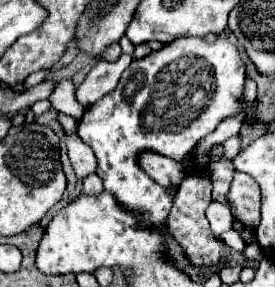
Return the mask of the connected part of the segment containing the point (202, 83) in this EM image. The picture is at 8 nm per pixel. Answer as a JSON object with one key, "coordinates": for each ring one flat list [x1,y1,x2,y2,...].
{"coordinates":[[193,36,177,38,161,50,147,54,145,58,133,58,117,88,85,110,77,126,77,136,81,136,81,140,93,148,97,158,97,174,103,180,105,190,111,192,127,210,141,214,141,226,159,226,169,216,176,191,173,190,172,194,170,190,168,195,166,188,149,178,138,165,138,154,141,154,141,150,153,150,175,162,183,162,203,136,213,132,221,120,235,116,237,110,245,106,243,90,245,64,237,48,227,38,217,38,215,42]]}

